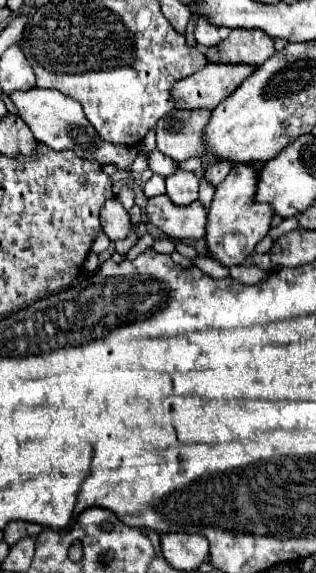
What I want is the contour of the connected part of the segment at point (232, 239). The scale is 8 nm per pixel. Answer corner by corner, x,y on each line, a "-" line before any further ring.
236,165
228,177
216,187
216,199
208,209
206,221
206,243
208,255
220,261
224,267
242,265
246,257
254,253
258,241
268,233
272,221
272,207
266,203
252,203
252,191
256,191
256,171
254,165

